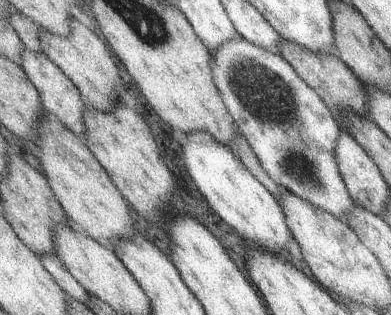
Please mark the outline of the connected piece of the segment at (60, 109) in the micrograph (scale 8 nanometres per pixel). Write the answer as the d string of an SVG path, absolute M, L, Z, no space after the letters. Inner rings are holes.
M25 47L21 55L20 67L27 73L27 78L38 90L44 113L51 118L56 118L66 128L71 129L76 136L84 137L85 123L83 120L86 108L79 89L70 81L70 78L43 53L33 53Z

